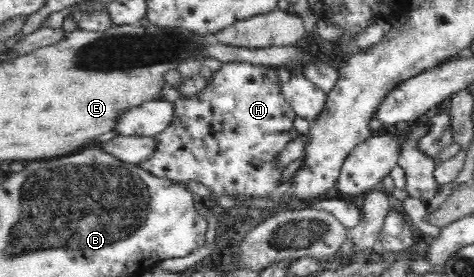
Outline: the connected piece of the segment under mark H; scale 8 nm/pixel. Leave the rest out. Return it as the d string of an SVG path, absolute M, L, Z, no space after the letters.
M232 61L223 63L208 80L206 88L196 96L182 96L173 104L174 120L167 129L158 133L155 151L151 157L138 164L140 168L153 176L169 179L186 185L189 181L198 181L219 195L246 195L266 199L280 185L282 171L286 166L278 164L278 155L299 133L294 128L295 113L282 94L282 81L278 81L278 68L271 65Z

